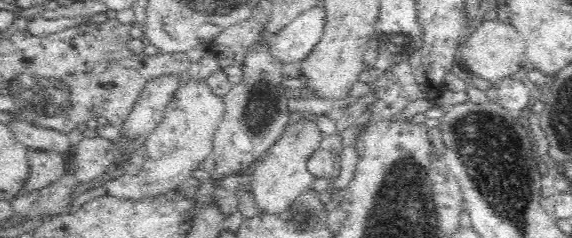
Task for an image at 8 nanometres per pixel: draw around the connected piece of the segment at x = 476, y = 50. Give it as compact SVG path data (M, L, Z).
M499 18L496 20L484 20L475 32L465 36L464 43L466 46L461 48L459 52L461 53L461 58L465 59L470 75L479 76L497 85L505 76L522 75L521 66L525 60L527 42L513 25L501 22Z

